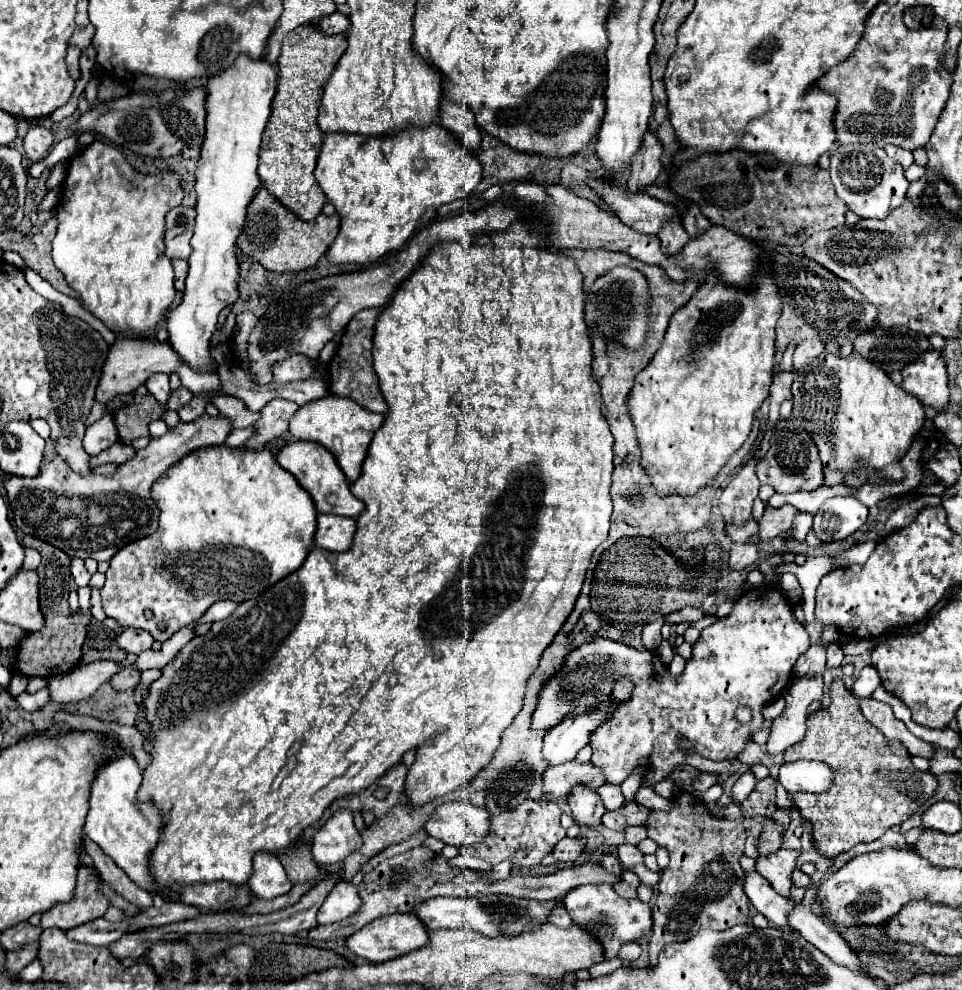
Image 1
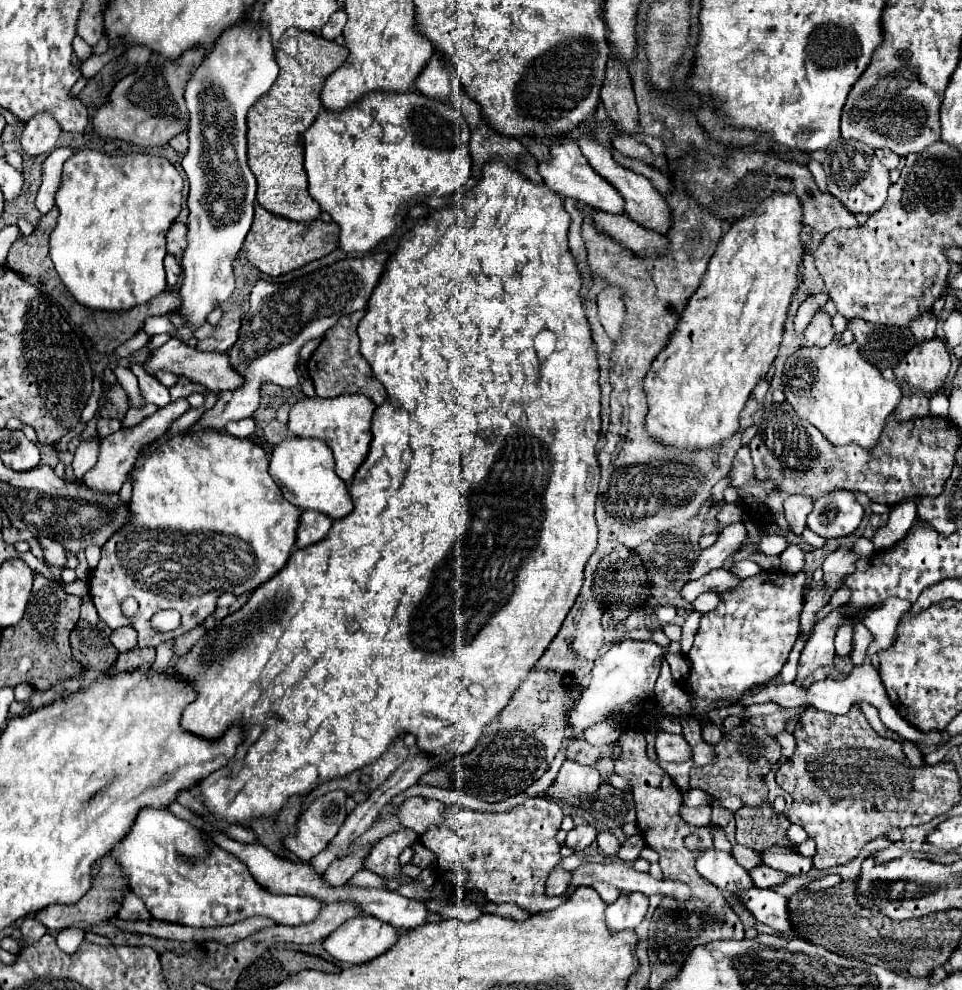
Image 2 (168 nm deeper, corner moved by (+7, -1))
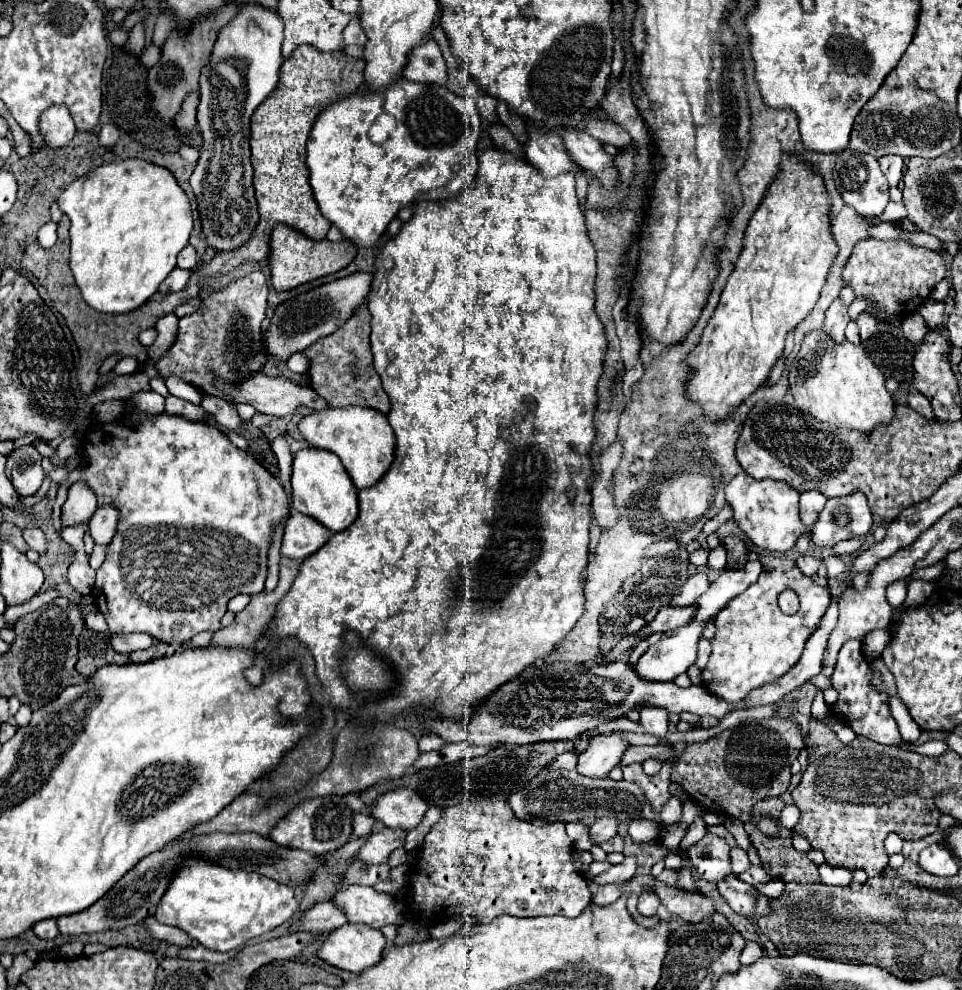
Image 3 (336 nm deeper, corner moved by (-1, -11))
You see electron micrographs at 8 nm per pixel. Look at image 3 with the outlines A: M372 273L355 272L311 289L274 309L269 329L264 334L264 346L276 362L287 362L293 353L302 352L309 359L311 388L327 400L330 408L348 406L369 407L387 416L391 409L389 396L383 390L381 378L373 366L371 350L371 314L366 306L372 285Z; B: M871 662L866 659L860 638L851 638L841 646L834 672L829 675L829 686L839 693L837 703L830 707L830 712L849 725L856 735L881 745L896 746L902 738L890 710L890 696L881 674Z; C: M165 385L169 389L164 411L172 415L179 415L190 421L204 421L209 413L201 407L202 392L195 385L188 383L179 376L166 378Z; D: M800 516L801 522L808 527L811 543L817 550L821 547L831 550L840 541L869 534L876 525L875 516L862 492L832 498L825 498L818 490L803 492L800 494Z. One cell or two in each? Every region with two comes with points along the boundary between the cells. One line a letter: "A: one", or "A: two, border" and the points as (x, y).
A: two, border (365, 302), (343, 324), (315, 340), (302, 352)
B: one
C: two, border (170, 395), (176, 395), (199, 404)
D: two, border (827, 498), (818, 514), (809, 529)

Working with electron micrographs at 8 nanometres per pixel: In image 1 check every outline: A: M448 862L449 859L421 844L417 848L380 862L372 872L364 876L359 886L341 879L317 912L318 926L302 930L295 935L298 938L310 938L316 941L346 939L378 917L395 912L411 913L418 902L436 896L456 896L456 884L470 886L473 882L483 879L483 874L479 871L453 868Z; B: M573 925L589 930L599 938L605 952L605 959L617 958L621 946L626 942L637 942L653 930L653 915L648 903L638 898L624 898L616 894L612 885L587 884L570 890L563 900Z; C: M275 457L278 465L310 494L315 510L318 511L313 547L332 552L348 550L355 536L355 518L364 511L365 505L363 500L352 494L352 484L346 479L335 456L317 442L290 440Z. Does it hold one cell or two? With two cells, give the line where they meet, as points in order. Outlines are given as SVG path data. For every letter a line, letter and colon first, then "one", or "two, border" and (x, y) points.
A: two, border (357, 886), (360, 904), (356, 911), (339, 921), (318, 925)
B: one
C: two, border (318, 513), (335, 513), (354, 519)

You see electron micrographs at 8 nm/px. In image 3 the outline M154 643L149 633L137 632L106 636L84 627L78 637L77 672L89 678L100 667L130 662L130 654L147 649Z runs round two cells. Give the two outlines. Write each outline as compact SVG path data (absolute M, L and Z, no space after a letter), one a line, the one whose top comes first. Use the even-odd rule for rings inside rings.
M84 627L78 637L77 672L84 678L89 678L100 667L117 664L123 665L130 662L128 654L116 653L112 649L111 636Z
M144 632L112 635L110 641L112 649L116 653L128 655L138 650L147 649L154 643L153 637Z

